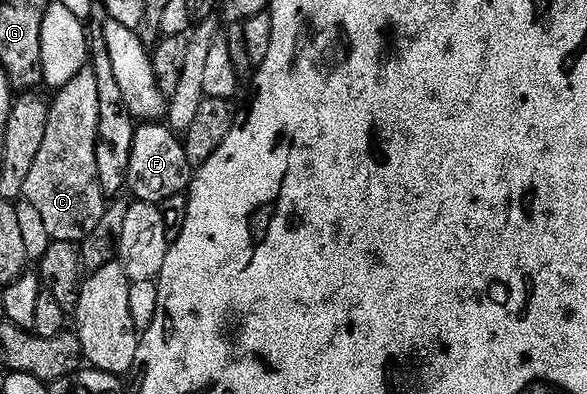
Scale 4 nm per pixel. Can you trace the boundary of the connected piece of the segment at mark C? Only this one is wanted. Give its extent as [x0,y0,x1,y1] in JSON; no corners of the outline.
[24,68,108,244]

